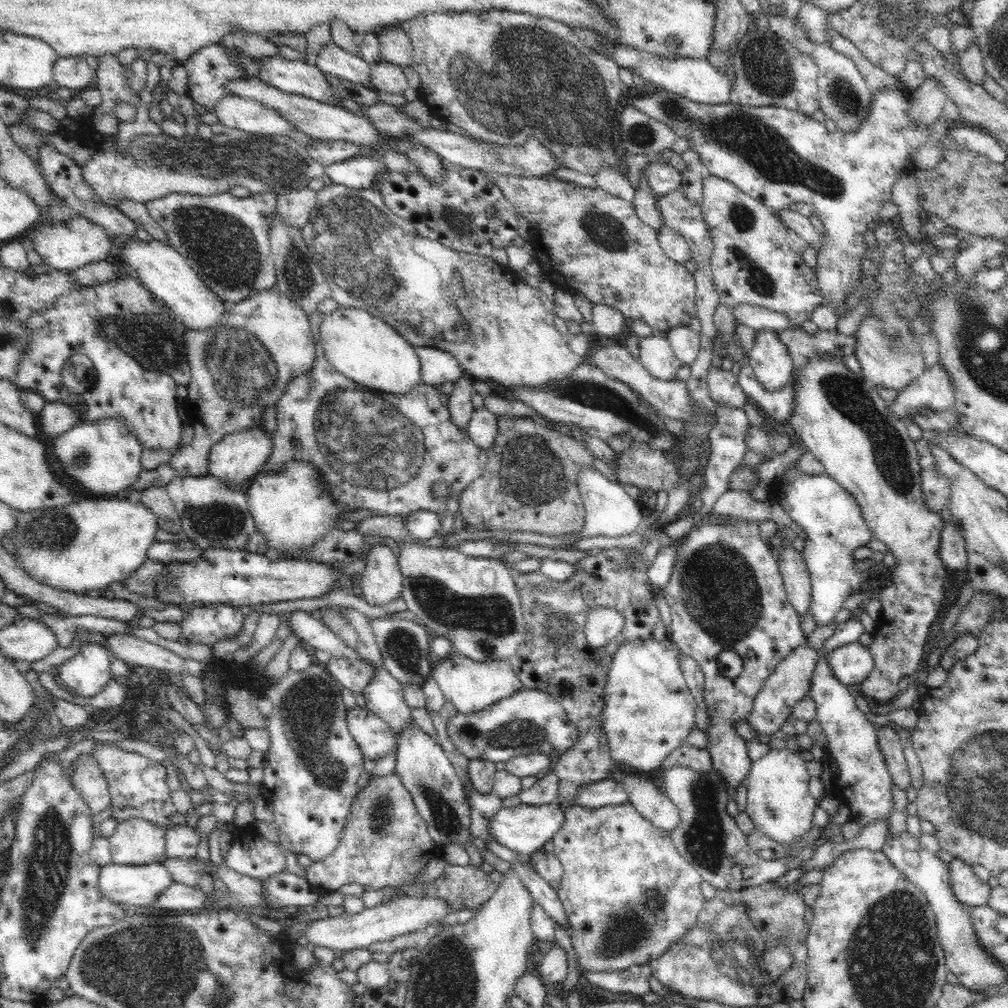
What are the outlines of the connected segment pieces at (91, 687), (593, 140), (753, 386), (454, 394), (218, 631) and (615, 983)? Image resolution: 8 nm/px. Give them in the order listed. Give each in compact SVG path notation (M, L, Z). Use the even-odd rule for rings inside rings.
M85 644L73 658L57 666L60 678L77 696L92 698L111 680L111 657L98 644Z
M507 10L478 11L471 13L432 13L418 15L400 25L401 29L410 37L413 46L411 66L420 76L419 97L428 106L432 115L441 118L444 122L452 122L469 132L475 138L486 143L506 145L506 147L521 147L525 145L528 137L536 137L542 146L548 147L552 157L559 162L562 168L576 170L580 174L596 176L600 169L612 168L627 177L624 167L624 153L621 151L622 136L620 136L620 122L618 116L628 105L628 100L622 98L622 81L618 76L618 65L586 48L584 43L575 35L575 32L560 21L538 18L528 13L512 12Z
M748 362L741 365L737 379L748 396L748 400L754 402L762 412L765 412L771 422L788 423L788 416L792 412L792 392L794 392L792 380L779 391L764 391Z
M469 375L462 376L453 384L453 390L448 396L448 410L453 421L462 429L468 426L475 411L472 407L472 391L476 385L476 381Z
M216 603L196 608L181 620L182 635L188 642L212 647L218 640L240 632L244 615L240 607Z
M649 961L632 965L626 970L580 970L580 976L590 984L616 993L643 996L650 992L648 976L651 974Z

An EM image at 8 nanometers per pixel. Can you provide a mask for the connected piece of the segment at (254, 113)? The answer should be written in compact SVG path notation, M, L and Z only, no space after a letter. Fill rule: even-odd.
M225 96L213 112L228 129L238 129L248 134L289 137L292 131L299 131L275 108L268 108L246 97Z

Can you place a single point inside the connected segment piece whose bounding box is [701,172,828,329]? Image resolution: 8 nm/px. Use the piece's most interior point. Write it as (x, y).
(752, 263)

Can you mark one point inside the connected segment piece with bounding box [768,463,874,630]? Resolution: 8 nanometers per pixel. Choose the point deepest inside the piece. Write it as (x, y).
(830, 520)

